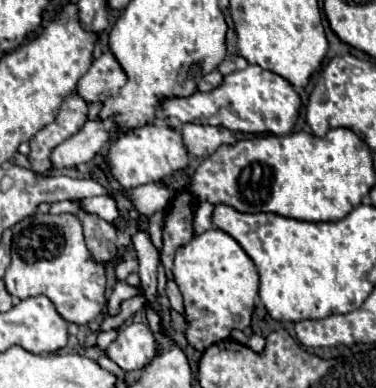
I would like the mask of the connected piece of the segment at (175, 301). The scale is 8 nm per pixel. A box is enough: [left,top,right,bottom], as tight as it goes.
[166,281,184,315]

